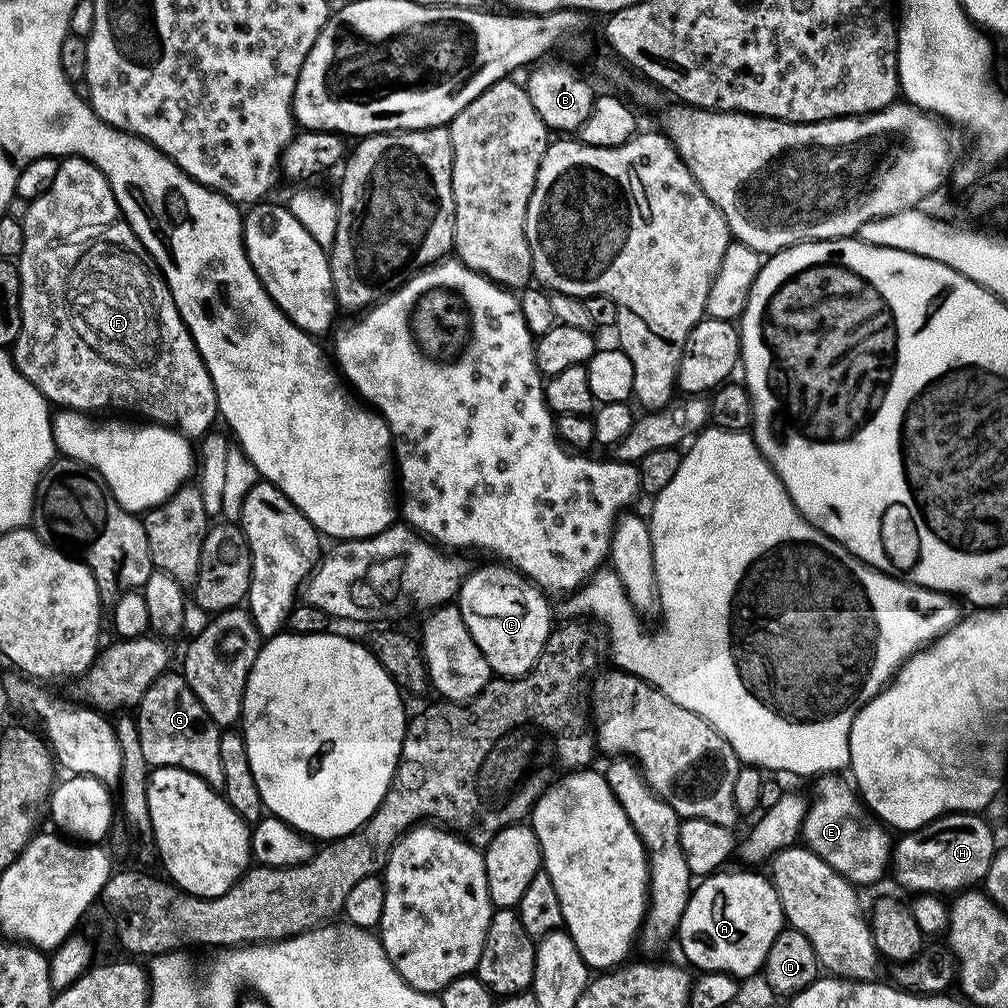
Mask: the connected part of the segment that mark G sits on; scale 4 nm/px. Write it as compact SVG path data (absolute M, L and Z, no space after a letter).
M169 670L142 694L134 709L136 740L140 743L140 756L152 768L181 768L202 778L217 790L223 789L222 757L218 751L221 725L215 724L213 713L198 702L194 690L179 671Z

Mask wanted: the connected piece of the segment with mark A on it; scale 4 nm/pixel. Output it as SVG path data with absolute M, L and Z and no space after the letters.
M717 870L701 879L692 889L688 905L680 919L678 940L687 963L700 972L729 972L731 976L745 978L761 971L766 962L766 954L770 954L770 946L774 938L786 927L782 902L776 893L771 879L767 875L759 876L759 871L728 872Z

